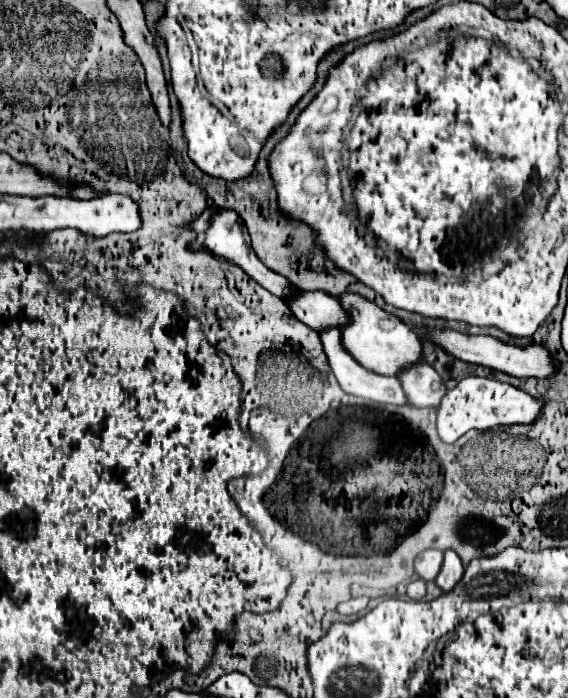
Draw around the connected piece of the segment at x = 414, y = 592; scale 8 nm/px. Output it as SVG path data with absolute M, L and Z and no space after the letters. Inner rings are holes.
M416 580L408 584L408 596L412 600L422 600L426 596L426 582L424 580Z

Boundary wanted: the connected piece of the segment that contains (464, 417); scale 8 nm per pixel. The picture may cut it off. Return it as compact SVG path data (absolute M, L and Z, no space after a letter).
M468 376L454 390L448 390L438 408L438 434L444 442L456 442L468 430L490 430L494 426L534 424L540 418L544 402L510 384Z

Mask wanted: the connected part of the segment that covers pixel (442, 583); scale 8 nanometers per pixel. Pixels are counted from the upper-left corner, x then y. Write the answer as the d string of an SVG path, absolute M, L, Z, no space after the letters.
M446 550L444 552L444 564L442 564L442 570L436 578L436 586L446 594L450 590L456 588L456 584L460 582L464 574L464 564L462 560L458 558L458 554L454 550Z

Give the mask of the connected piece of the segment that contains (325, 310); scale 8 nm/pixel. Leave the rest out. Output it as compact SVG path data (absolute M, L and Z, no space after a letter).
M298 292L286 302L294 316L310 328L342 328L350 322L350 314L342 310L340 302L324 292Z

